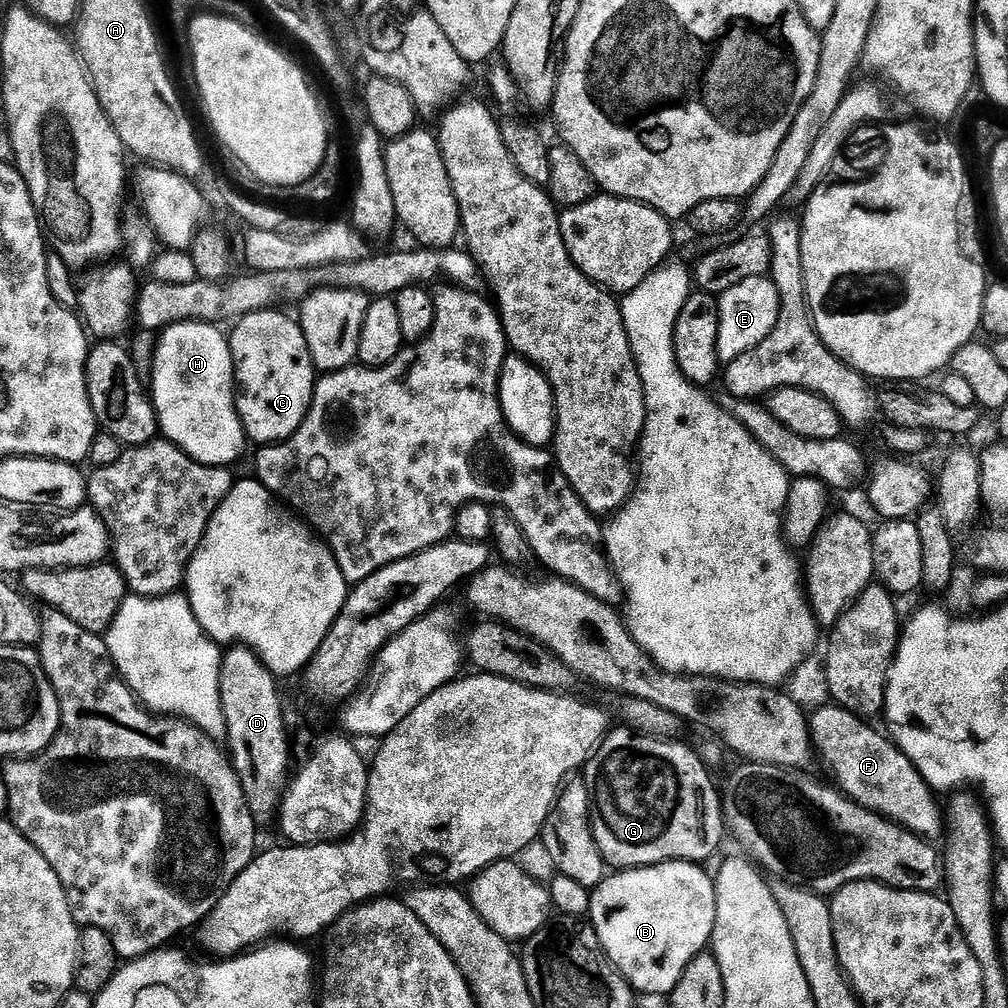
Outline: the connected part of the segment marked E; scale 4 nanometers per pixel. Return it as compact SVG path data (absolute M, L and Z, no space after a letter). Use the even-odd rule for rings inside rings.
M768 276L747 279L719 297L720 329L718 330L718 354L721 365L735 364L741 356L752 352L772 333L780 320L780 299L774 282Z

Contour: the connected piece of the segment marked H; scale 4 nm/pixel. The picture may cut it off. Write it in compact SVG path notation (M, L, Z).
M185 320L183 324L171 324L159 333L160 345L156 348L156 357L152 360L152 384L150 380L150 399L152 407L156 409L156 419L159 431L163 439L177 444L191 460L196 460L200 464L211 464L213 466L232 466L232 463L244 452L246 437L244 427L240 421L240 415L236 409L236 397L238 395L238 385L236 382L236 363L232 360L232 345L229 337L219 332L217 325L212 322L197 322L195 320Z

